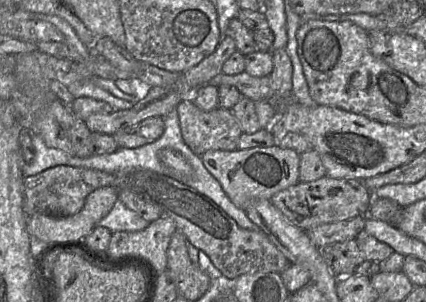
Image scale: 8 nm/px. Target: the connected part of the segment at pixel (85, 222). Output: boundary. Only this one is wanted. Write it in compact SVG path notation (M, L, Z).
M100 187L91 192L83 208L76 214L67 217L53 217L43 213L26 216L26 226L30 235L46 242L42 250L65 246L87 246L85 238L98 225L114 206L118 199L118 190L113 187Z

